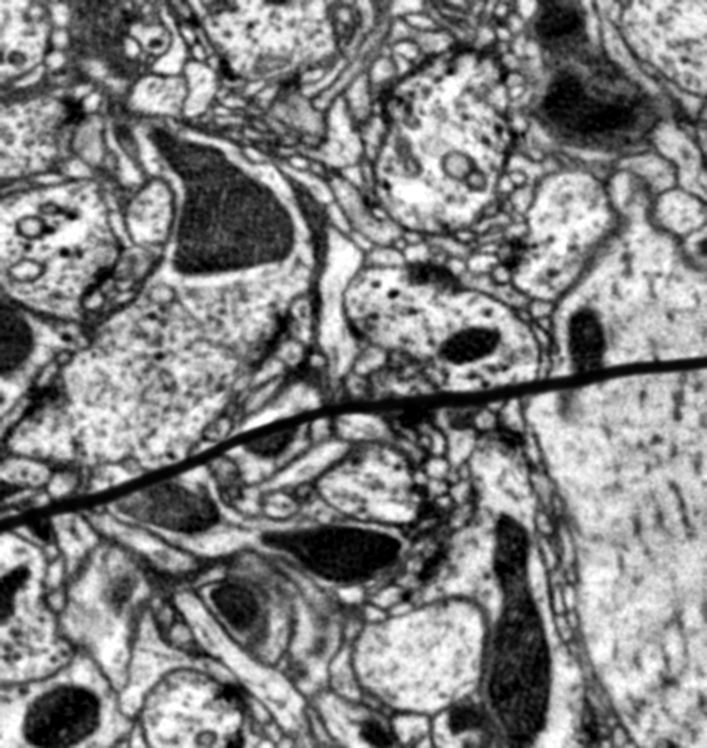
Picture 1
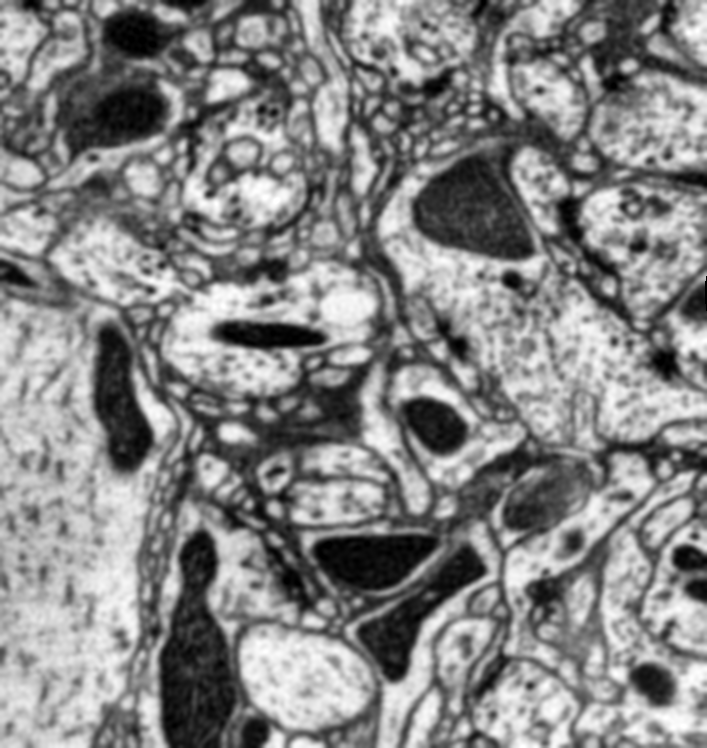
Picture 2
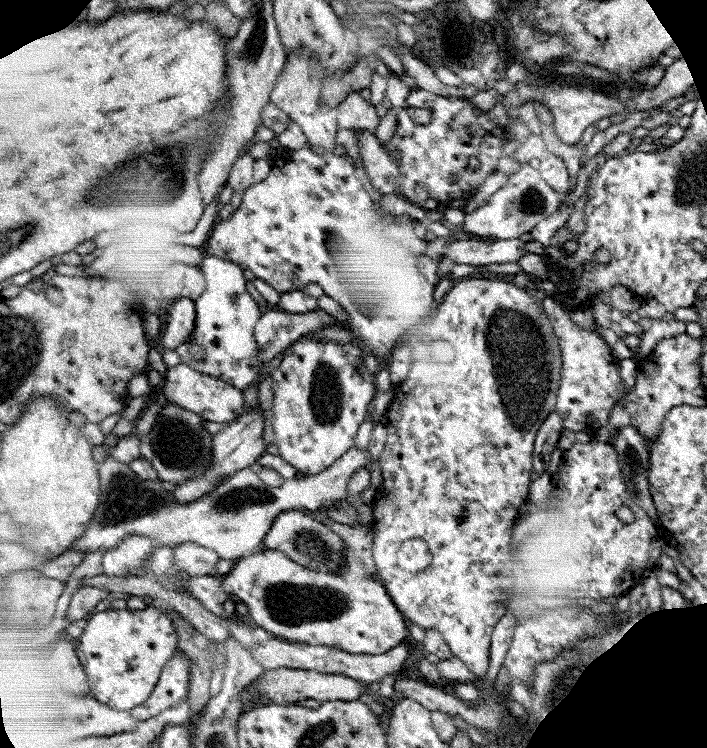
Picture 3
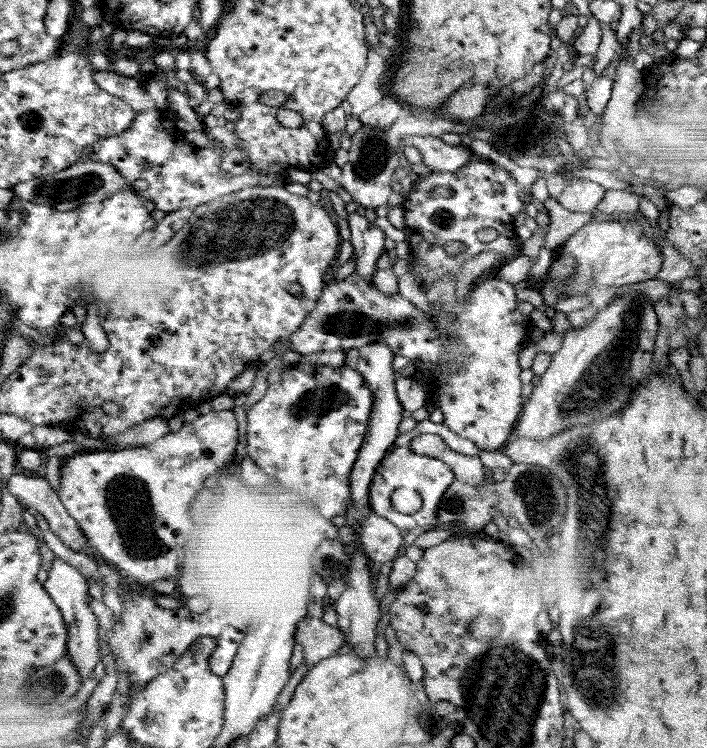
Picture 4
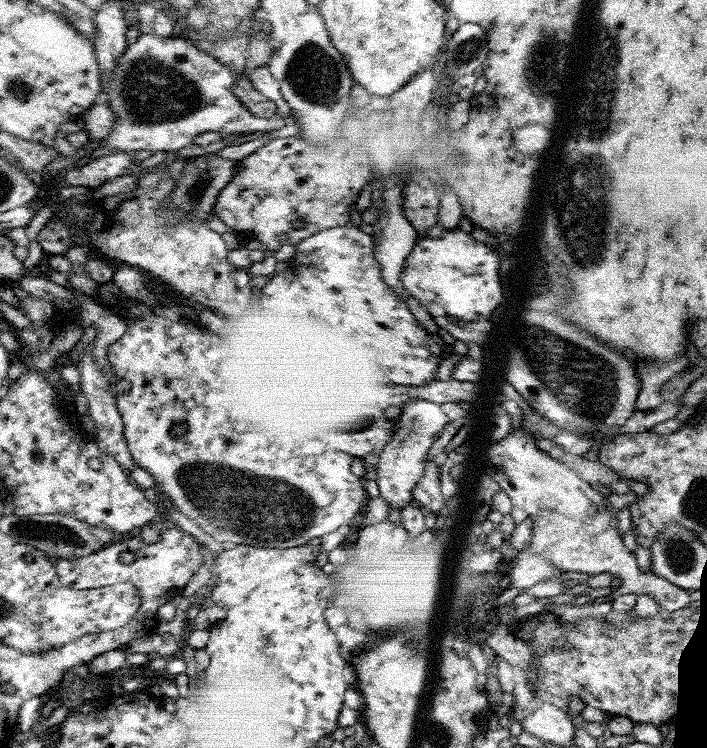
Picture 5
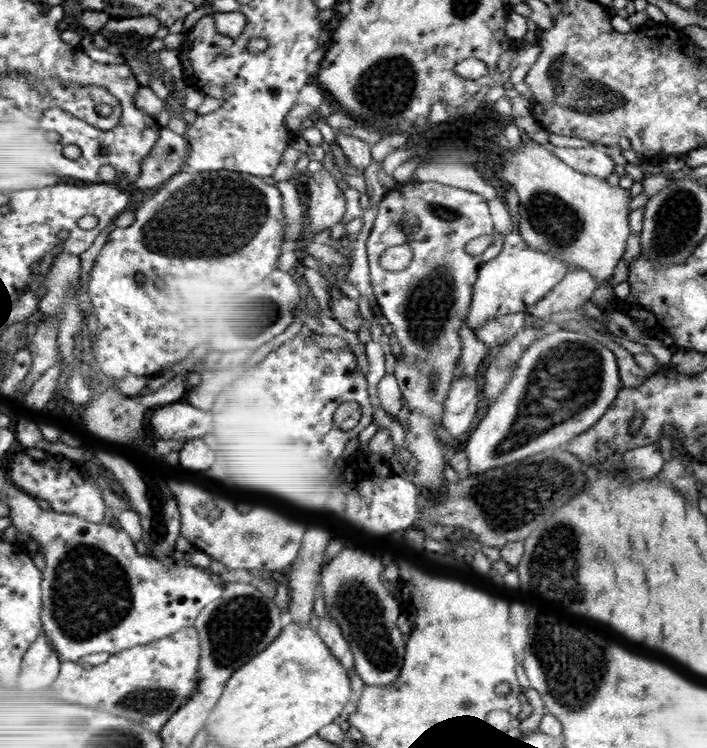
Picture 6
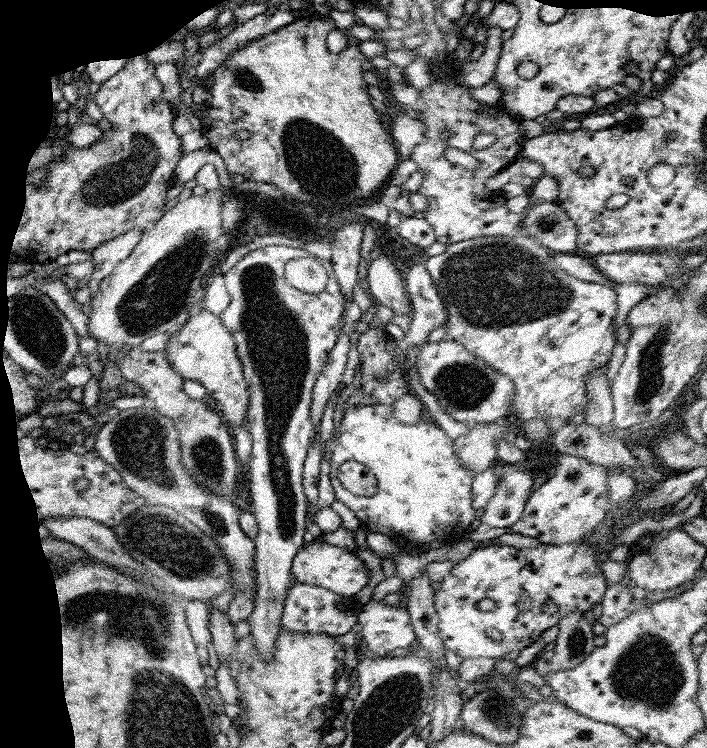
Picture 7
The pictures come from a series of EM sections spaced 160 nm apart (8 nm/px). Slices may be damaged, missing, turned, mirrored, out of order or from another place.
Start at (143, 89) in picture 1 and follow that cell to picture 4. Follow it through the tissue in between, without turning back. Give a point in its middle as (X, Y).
(180, 176)

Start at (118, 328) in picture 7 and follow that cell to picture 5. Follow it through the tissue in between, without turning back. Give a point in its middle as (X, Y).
(576, 548)

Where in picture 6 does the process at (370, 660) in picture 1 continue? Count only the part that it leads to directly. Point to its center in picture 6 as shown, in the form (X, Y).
(284, 695)

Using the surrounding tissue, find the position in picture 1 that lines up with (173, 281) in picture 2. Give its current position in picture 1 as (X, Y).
(521, 284)

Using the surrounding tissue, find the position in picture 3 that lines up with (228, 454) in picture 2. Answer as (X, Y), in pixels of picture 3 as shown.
(196, 284)

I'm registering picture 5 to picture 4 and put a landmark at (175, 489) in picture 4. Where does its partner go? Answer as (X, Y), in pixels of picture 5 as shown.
(192, 234)

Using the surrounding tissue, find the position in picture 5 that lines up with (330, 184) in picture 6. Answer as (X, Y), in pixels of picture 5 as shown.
(383, 540)

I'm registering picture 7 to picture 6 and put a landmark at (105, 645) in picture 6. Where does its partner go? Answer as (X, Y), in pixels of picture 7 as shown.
(630, 722)

